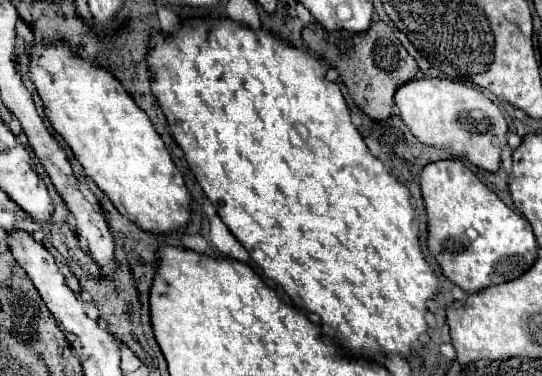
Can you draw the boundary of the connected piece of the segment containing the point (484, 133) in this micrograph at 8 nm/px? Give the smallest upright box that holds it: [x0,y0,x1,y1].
[394,75,508,171]

